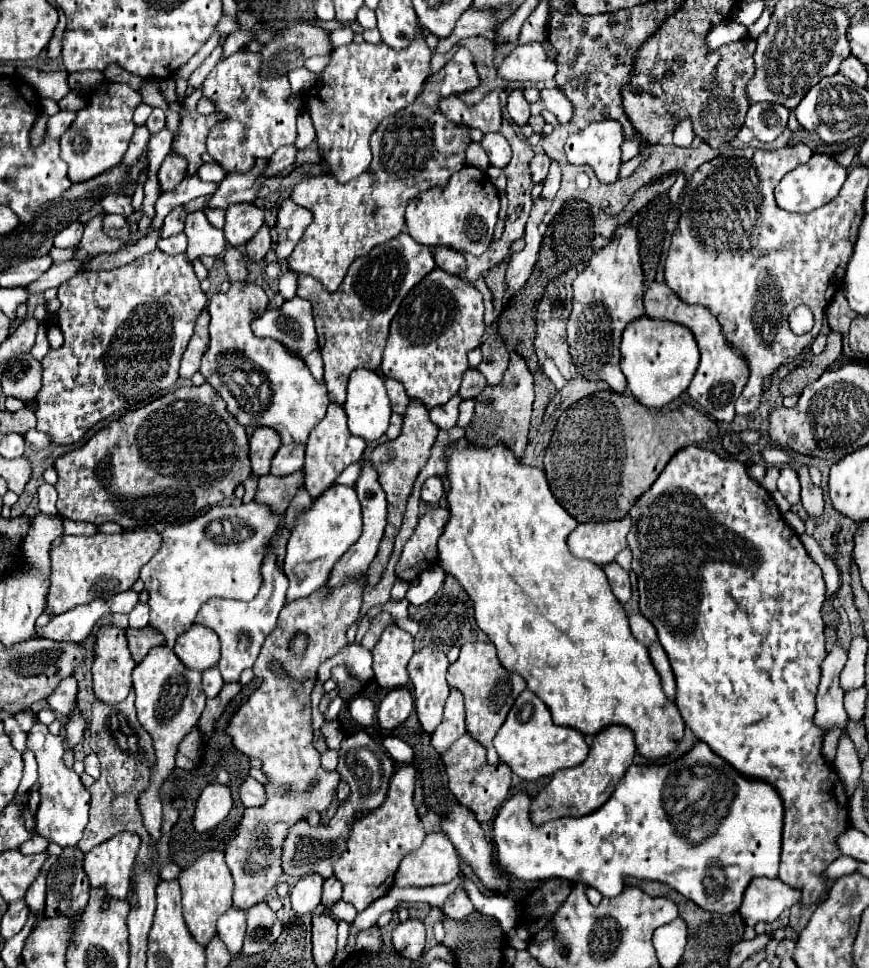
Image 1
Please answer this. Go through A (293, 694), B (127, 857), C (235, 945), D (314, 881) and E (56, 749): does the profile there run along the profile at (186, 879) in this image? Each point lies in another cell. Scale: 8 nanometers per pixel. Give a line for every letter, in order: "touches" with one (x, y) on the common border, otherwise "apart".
A: touches (231, 877)
B: apart
C: touches (218, 919)
D: apart
E: apart

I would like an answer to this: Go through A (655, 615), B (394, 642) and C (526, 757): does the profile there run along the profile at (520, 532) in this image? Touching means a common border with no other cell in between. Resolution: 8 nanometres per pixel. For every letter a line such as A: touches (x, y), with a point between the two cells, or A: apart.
A: touches (680, 712)
B: apart
C: touches (551, 714)

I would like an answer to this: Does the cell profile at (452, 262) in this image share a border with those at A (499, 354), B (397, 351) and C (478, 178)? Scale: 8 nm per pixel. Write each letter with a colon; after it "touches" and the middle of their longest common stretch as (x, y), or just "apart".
A: apart
B: touches (449, 272)
C: touches (449, 248)

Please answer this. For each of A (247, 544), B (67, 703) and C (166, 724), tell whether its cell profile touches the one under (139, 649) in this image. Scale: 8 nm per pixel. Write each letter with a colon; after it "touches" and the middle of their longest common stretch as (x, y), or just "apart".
A: touches (158, 632)
B: apart
C: touches (148, 651)

